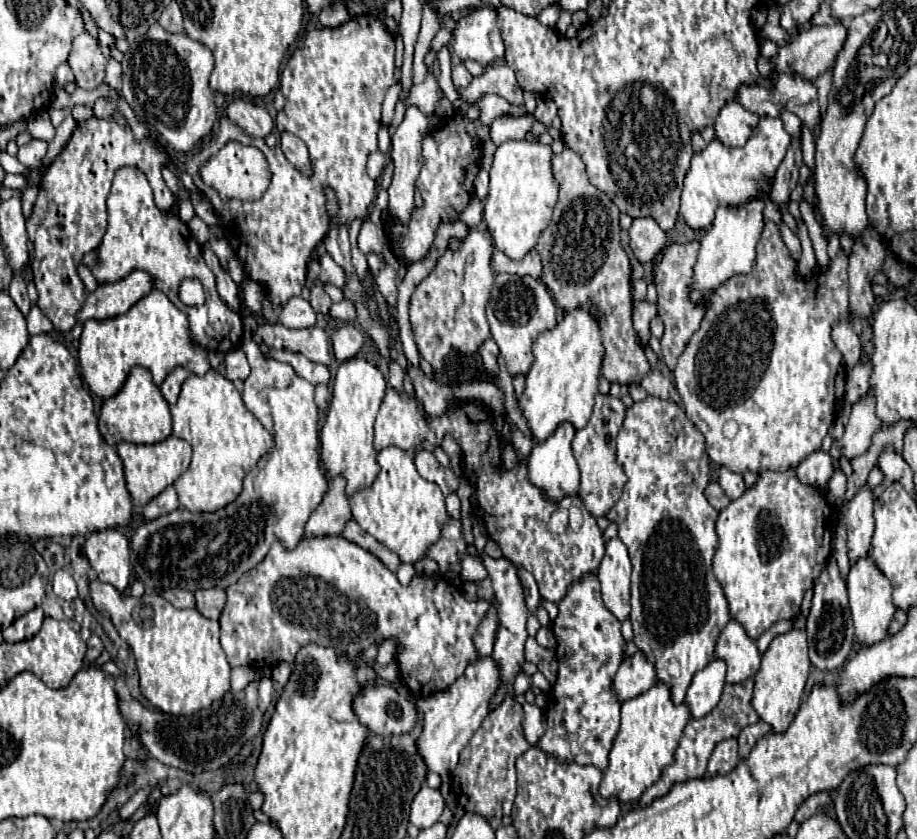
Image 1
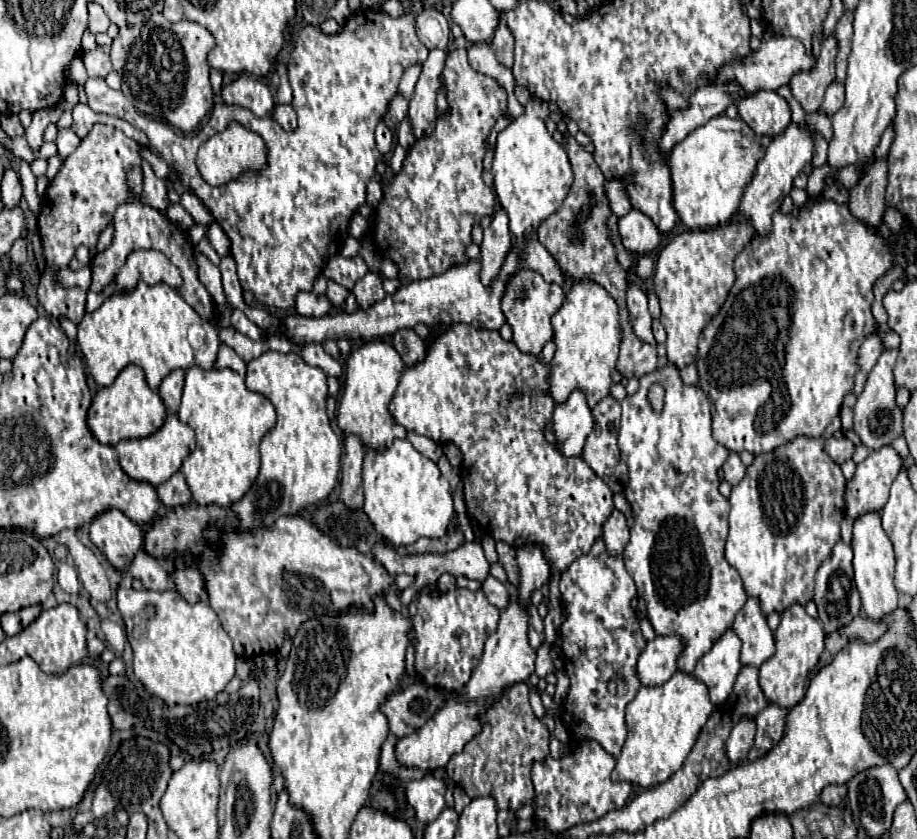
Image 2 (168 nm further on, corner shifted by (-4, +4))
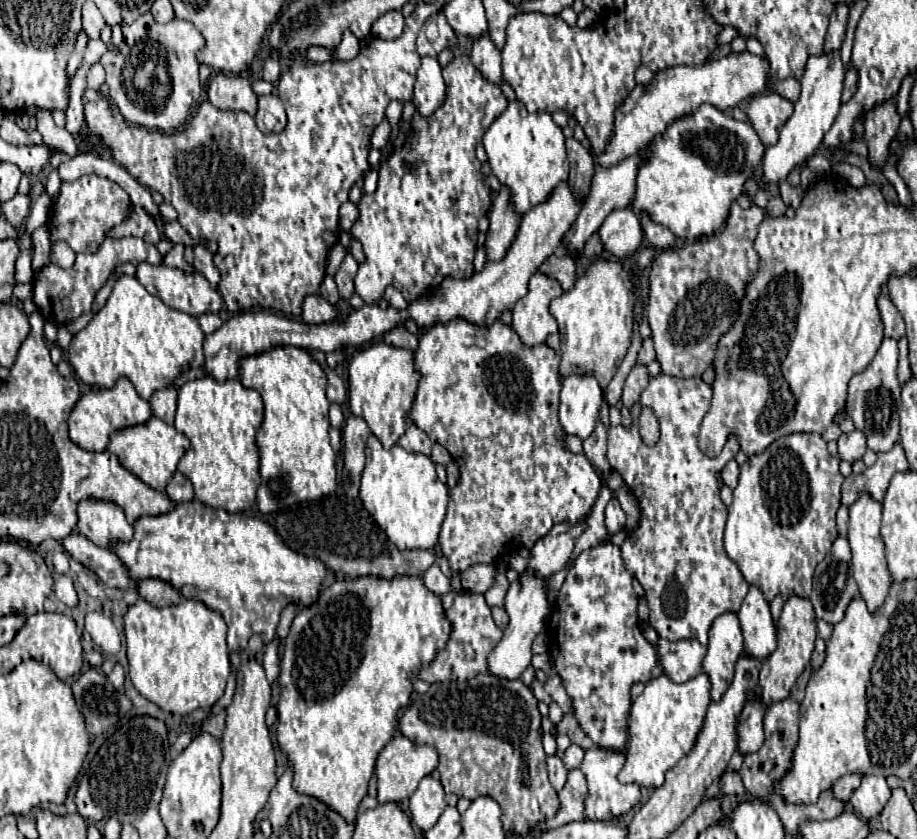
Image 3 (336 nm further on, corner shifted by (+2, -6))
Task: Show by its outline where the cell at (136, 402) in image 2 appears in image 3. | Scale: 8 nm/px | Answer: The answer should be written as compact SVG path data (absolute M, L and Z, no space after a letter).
M125 377L117 381L115 387L111 389L95 389L85 393L73 407L67 425L69 425L69 437L75 445L79 445L81 449L87 451L105 451L107 443L109 443L109 435L115 429L123 429L123 427L131 427L131 425L139 425L145 423L151 417L151 407L145 399L141 399L135 391L135 387L131 385L131 381L127 381Z

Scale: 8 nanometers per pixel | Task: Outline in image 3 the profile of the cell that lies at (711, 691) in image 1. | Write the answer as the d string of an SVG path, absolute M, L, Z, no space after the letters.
M725 611L719 615L709 629L707 655L703 659L703 669L711 679L711 699L719 701L731 685L731 673L735 673L735 657L743 653L743 633L737 613Z

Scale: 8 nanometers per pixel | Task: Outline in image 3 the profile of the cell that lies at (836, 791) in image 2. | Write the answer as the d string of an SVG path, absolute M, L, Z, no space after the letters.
M847 773L847 775L839 777L831 789L833 789L835 797L839 797L841 801L849 801L849 797L859 787L859 783L861 783L861 775L859 773Z

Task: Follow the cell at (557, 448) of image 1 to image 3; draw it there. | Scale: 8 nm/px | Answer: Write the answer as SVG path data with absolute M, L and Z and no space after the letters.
M569 375L563 379L559 419L567 435L587 439L597 421L603 403L603 389L593 375Z

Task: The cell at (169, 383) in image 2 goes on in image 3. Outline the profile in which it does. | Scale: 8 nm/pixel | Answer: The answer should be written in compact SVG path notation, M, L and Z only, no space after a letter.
M167 387L167 389L155 391L149 399L149 405L151 405L151 411L155 417L163 419L167 425L173 425L175 405L177 405L177 389Z

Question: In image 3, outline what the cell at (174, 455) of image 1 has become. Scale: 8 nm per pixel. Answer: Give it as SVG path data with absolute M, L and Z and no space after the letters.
M151 417L145 423L113 431L107 449L113 455L117 455L123 467L129 469L133 475L137 475L143 483L147 483L157 491L163 491L167 481L173 477L179 459L189 449L189 439L183 433L179 433L175 427L161 421L159 417Z

